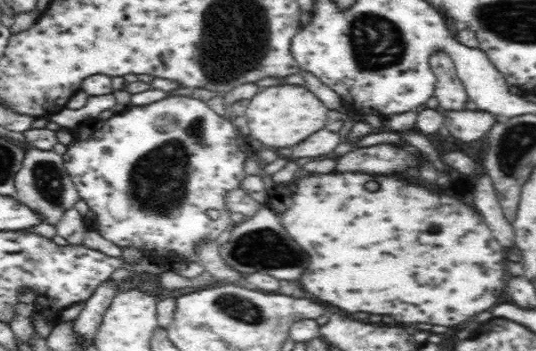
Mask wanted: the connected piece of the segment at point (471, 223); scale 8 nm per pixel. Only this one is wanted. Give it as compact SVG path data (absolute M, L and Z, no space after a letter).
M330 173L330 175L312 175L304 179L296 179L290 185L278 187L270 193L270 207L280 215L282 226L288 229L288 235L310 255L310 265L306 267L304 275L300 277L300 285L314 297L320 299L328 305L340 307L348 313L376 313L376 315L392 315L398 323L432 323L432 325L446 325L454 327L482 311L490 311L496 305L496 297L500 291L504 291L504 275L506 275L506 265L504 265L504 247L494 239L492 231L486 227L485 220L482 221L480 215L466 203L452 199L448 195L438 195L436 191L430 191L420 185L408 185L396 177L386 177L386 175L376 175L378 189L370 191L366 183L370 183L374 177L372 175L362 175L362 173Z

